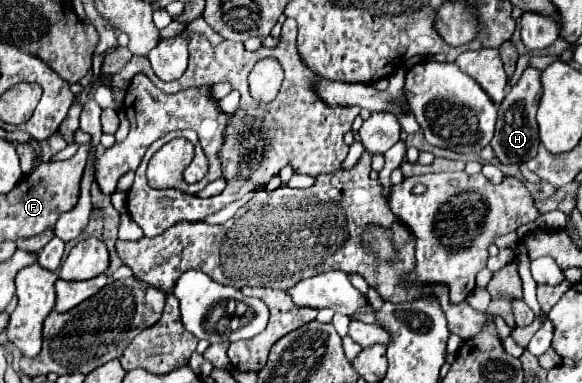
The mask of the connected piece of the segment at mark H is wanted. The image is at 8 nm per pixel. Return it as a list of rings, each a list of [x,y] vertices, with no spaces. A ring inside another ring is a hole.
[[[526,67],[520,81],[512,87],[512,91],[504,97],[504,101],[498,107],[498,123],[496,133],[492,139],[492,149],[496,157],[502,163],[514,163],[520,165],[536,155],[540,139],[538,139],[538,123],[536,123],[536,111],[542,97],[542,83],[540,83],[540,71],[536,67]]]

